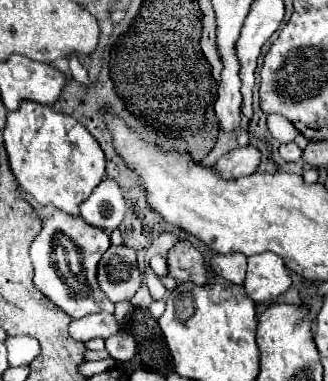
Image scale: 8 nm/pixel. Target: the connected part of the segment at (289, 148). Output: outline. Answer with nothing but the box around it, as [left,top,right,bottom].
[279,141,303,161]

